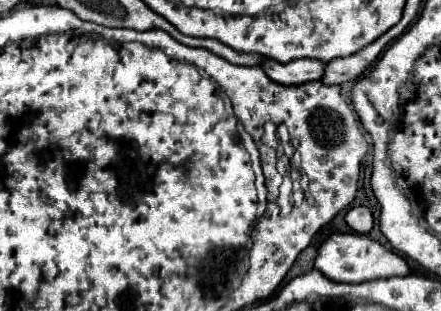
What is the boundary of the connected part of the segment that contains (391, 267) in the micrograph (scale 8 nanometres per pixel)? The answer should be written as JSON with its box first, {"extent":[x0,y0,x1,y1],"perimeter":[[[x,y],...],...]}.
{"extent":[315,232,411,284],"perimeter":[[[341,232],[331,234],[319,246],[319,252],[317,252],[317,258],[315,258],[315,268],[333,282],[355,282],[355,284],[375,280],[375,278],[391,278],[391,276],[411,274],[411,268],[407,266],[407,262],[399,254],[387,250],[379,242],[371,240],[369,236],[341,234]]]}

